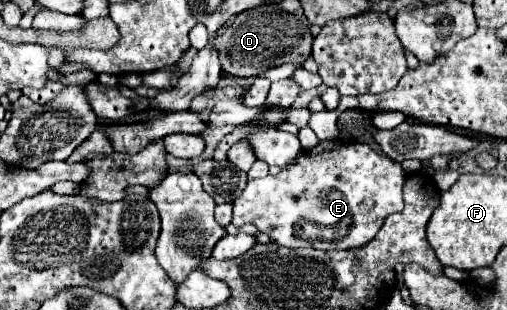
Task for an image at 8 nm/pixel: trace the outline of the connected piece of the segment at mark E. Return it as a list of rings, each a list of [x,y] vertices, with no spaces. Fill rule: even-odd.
[[[329,140],[319,142],[315,148],[305,150],[297,164],[283,168],[277,176],[249,180],[243,194],[233,202],[233,224],[253,224],[265,232],[273,242],[287,248],[315,248],[315,250],[351,250],[365,246],[375,238],[383,220],[403,210],[403,182],[405,170],[391,158],[375,152],[361,142]]]

